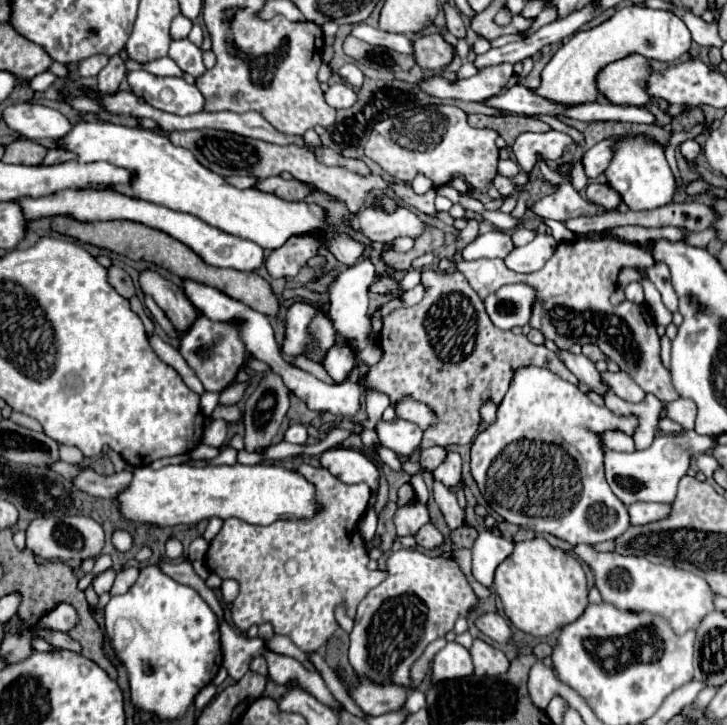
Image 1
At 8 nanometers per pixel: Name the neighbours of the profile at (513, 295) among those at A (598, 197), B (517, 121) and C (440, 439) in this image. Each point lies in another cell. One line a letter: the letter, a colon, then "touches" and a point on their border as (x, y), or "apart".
A: apart
B: apart
C: touches (491, 321)

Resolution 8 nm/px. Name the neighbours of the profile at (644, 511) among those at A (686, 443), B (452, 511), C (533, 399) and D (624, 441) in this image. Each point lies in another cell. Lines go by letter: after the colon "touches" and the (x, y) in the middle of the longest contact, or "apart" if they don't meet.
A: touches (649, 501)
B: apart
C: touches (629, 515)
D: apart

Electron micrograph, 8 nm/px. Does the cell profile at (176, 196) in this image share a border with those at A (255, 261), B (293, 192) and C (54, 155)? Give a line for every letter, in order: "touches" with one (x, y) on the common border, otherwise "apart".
A: touches (189, 214)
B: touches (277, 195)
C: touches (66, 150)

